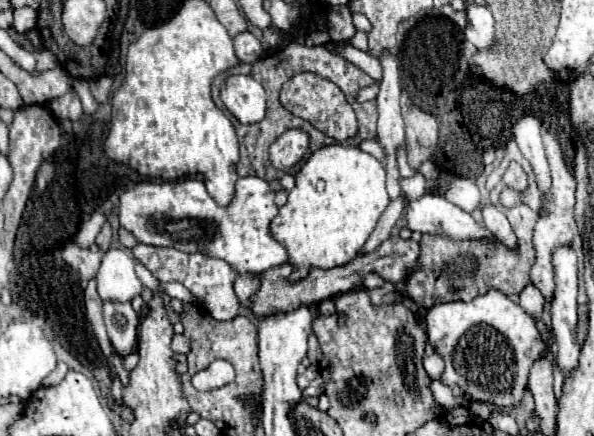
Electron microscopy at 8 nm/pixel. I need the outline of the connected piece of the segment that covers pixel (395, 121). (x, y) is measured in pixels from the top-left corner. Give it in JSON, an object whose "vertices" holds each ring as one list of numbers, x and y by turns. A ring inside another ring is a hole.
{"vertices":[[383,50,381,56,377,58,383,67,383,78,380,83,379,94,377,94,377,108,379,108,379,122,377,122,377,140,385,152,385,172,387,172,387,194,391,200,395,196,403,196,401,190,401,174,397,168,397,150,405,142,405,128,403,128,403,118,401,118,400,96,401,88,399,85,400,69,397,58,389,52]]}

